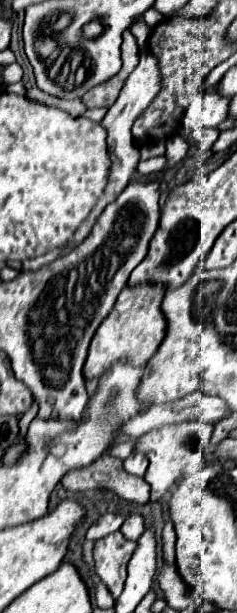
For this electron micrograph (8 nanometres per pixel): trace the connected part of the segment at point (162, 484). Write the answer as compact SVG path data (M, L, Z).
M181 421L181 423L173 423L173 425L155 427L137 439L135 451L141 451L151 461L151 467L145 473L145 481L151 485L151 501L159 499L181 477L187 453L191 453L191 451L195 455L203 453L205 445L209 445L209 441L211 441L211 435L213 435L213 425L207 425L201 421Z

